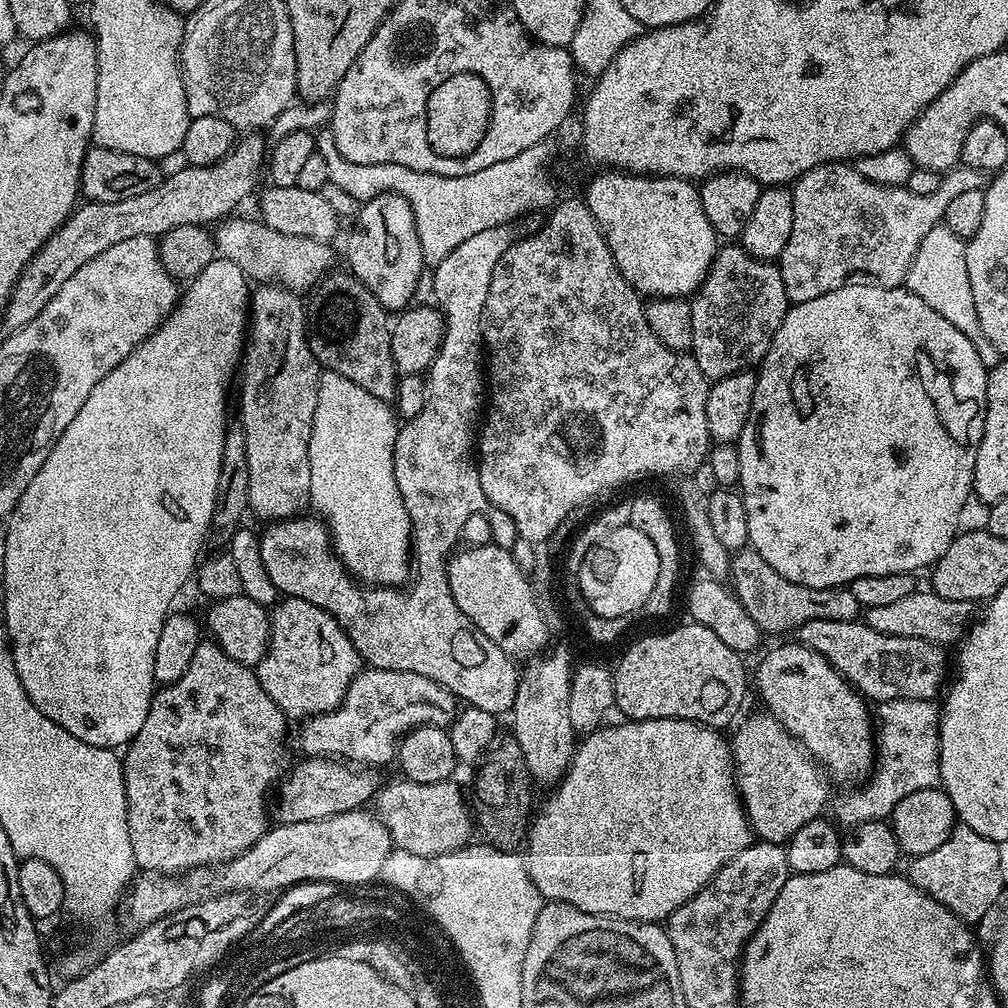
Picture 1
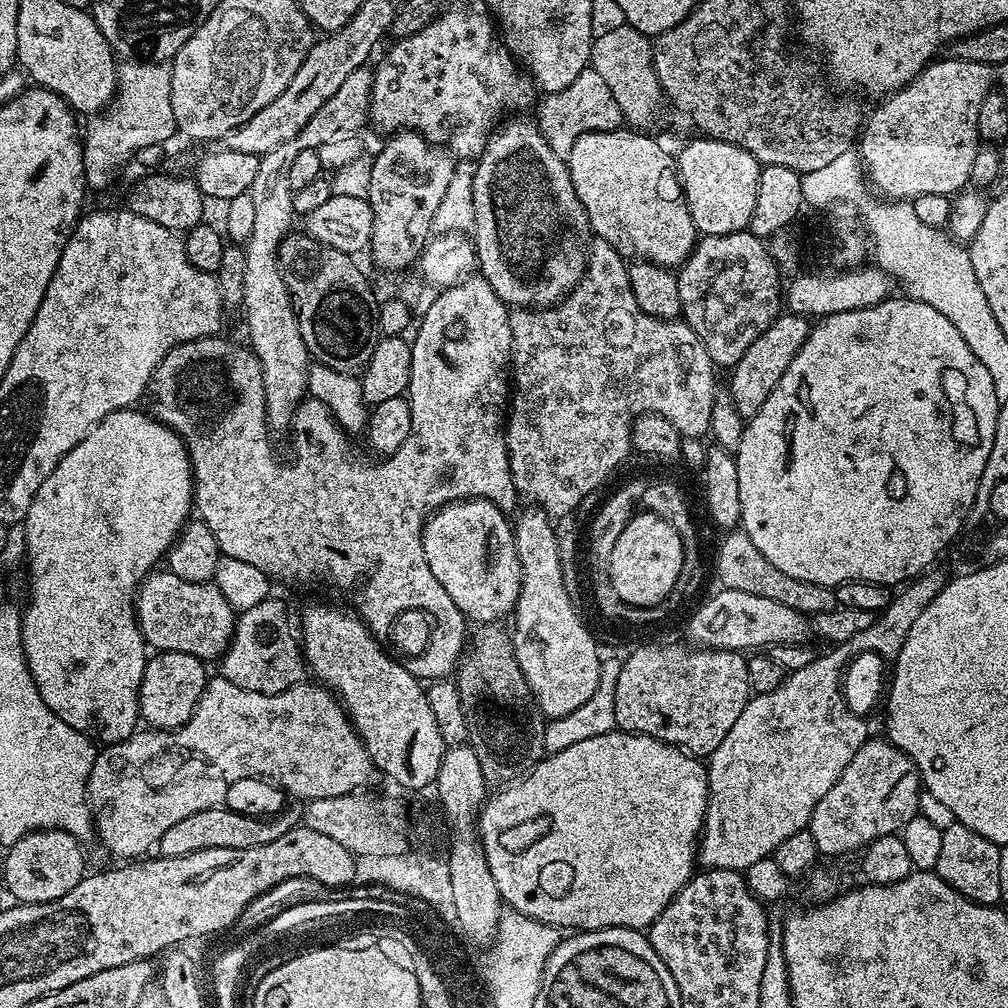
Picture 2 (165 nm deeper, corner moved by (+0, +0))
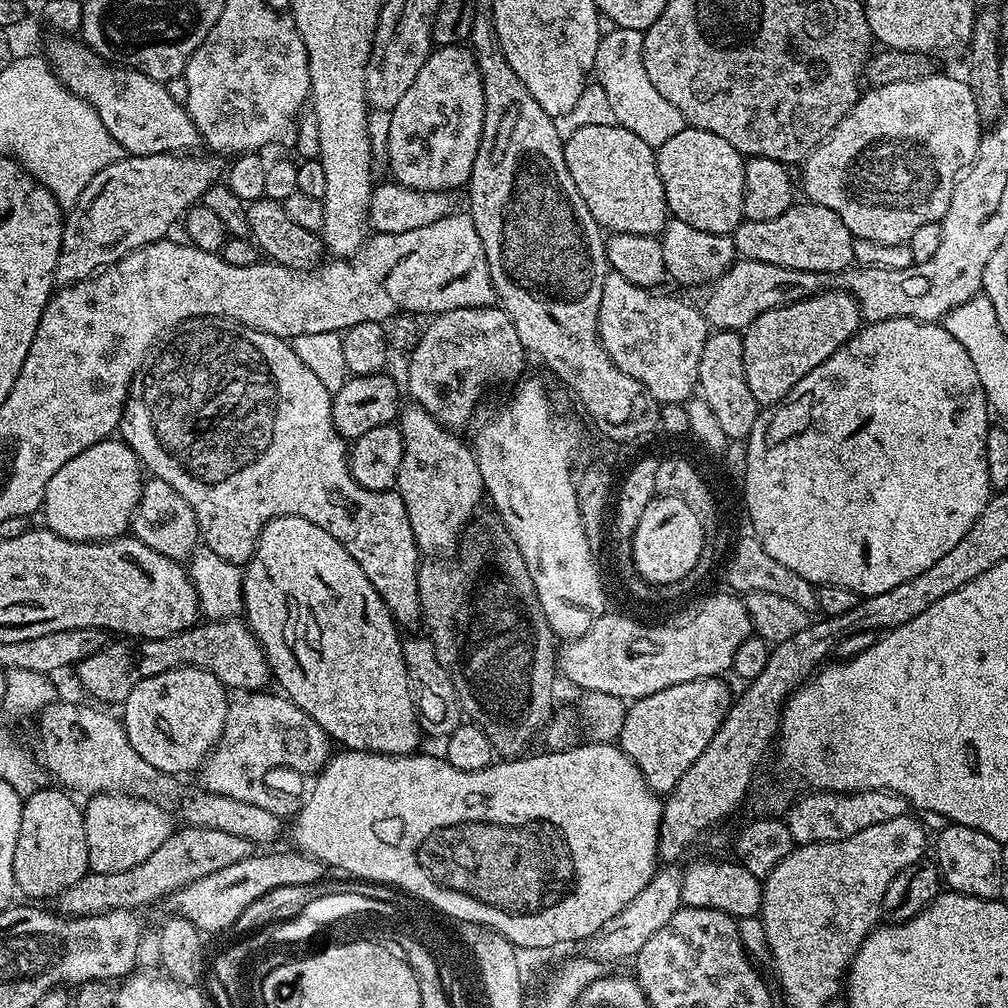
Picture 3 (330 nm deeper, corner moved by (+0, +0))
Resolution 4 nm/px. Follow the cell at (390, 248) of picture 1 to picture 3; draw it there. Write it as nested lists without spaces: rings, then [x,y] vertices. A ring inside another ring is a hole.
[[[445,44],[429,52],[428,61],[422,66],[422,70],[418,70],[418,78],[414,78],[410,90],[406,90],[406,94],[402,94],[402,98],[398,98],[396,105],[390,109],[389,120],[388,172],[395,183],[402,185],[403,188],[413,188],[419,192],[448,192],[453,190],[452,188],[463,189],[472,173],[474,158],[478,154],[480,135],[484,125],[484,87],[482,86],[480,71],[476,65],[475,55],[467,47],[460,44]]]

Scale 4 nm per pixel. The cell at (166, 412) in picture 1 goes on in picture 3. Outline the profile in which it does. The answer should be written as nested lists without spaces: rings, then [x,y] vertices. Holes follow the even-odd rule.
[[[109,438],[82,450],[82,454],[70,458],[70,462],[66,462],[66,466],[62,466],[62,470],[58,470],[58,474],[54,474],[46,486],[42,511],[48,531],[77,542],[113,540],[115,536],[125,535],[145,485],[145,481],[140,480],[140,472],[140,457],[123,439]]]

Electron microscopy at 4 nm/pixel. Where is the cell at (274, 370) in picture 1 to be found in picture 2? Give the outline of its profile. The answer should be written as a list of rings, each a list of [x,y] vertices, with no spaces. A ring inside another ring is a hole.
[[[365,66],[354,70],[342,87],[337,90],[310,118],[310,122],[294,138],[274,146],[260,157],[258,170],[254,174],[254,186],[248,195],[254,202],[254,226],[243,245],[246,258],[243,311],[248,311],[248,340],[252,352],[258,358],[264,383],[264,401],[269,429],[284,428],[293,423],[294,413],[308,392],[308,369],[310,357],[306,342],[302,342],[299,322],[293,299],[288,295],[287,284],[279,266],[279,244],[293,231],[292,191],[290,190],[290,162],[294,154],[302,150],[319,148],[324,143],[335,142],[347,136],[355,136],[363,124],[369,123],[368,107],[372,101],[372,78],[374,72]]]

